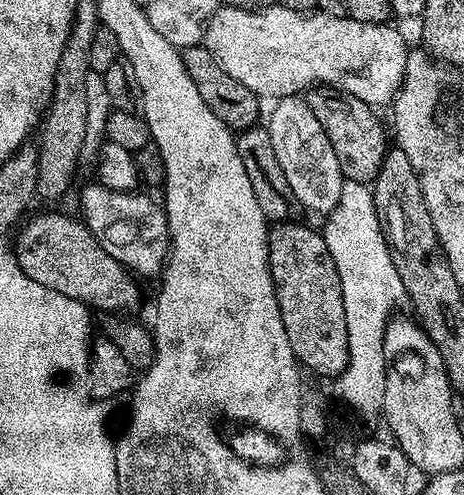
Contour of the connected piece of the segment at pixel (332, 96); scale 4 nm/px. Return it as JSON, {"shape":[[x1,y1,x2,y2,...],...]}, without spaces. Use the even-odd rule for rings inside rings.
{"shape":[[329,86,311,87,305,93,304,99,308,106,312,106,312,114,316,114,320,126,324,126,324,134,328,134,332,150,336,150,343,177,356,184,373,181,388,151,388,132,387,129,386,132,382,129,381,122,374,117,375,109,360,98,349,96,347,92]]}

